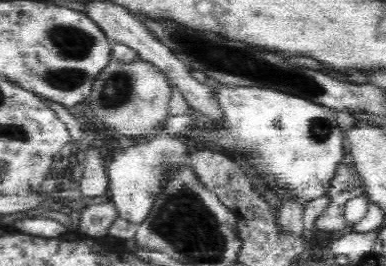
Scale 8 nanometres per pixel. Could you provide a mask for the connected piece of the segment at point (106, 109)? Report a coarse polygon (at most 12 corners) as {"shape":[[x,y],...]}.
{"shape":[[112,60],[83,108],[102,131],[158,136],[171,117],[168,78]]}

